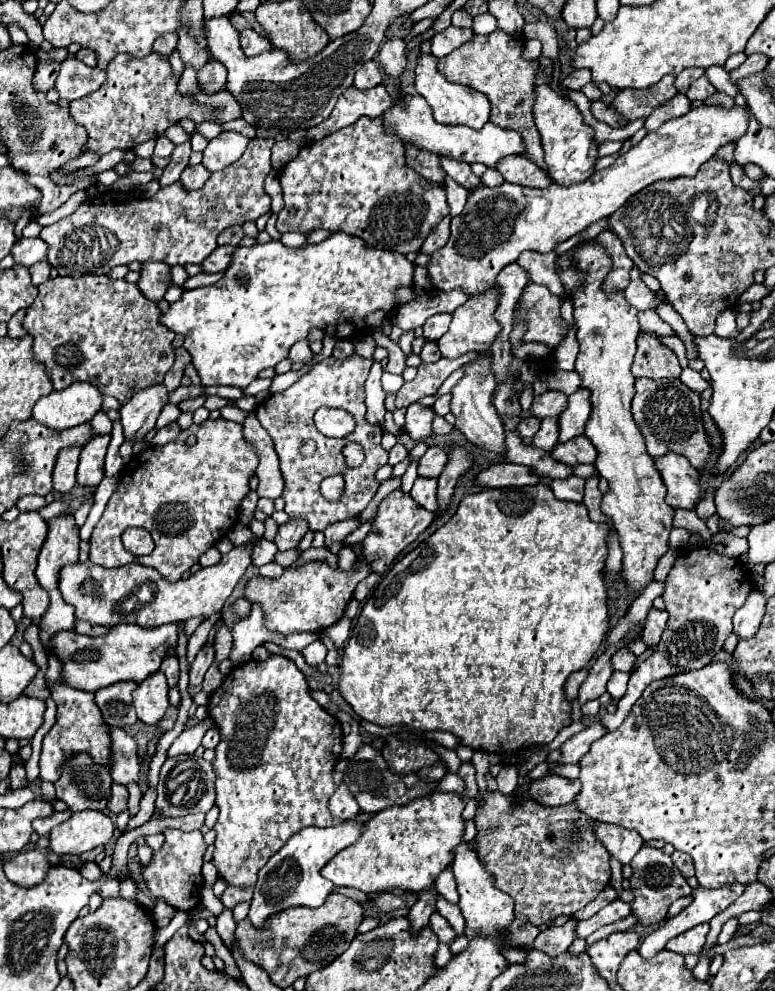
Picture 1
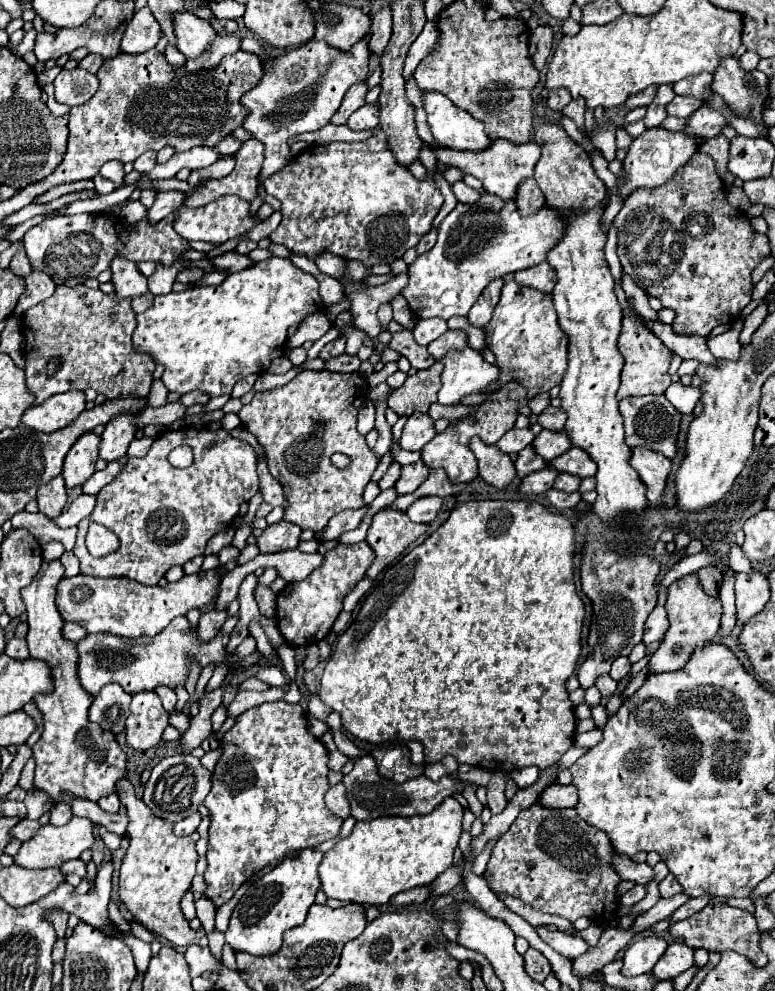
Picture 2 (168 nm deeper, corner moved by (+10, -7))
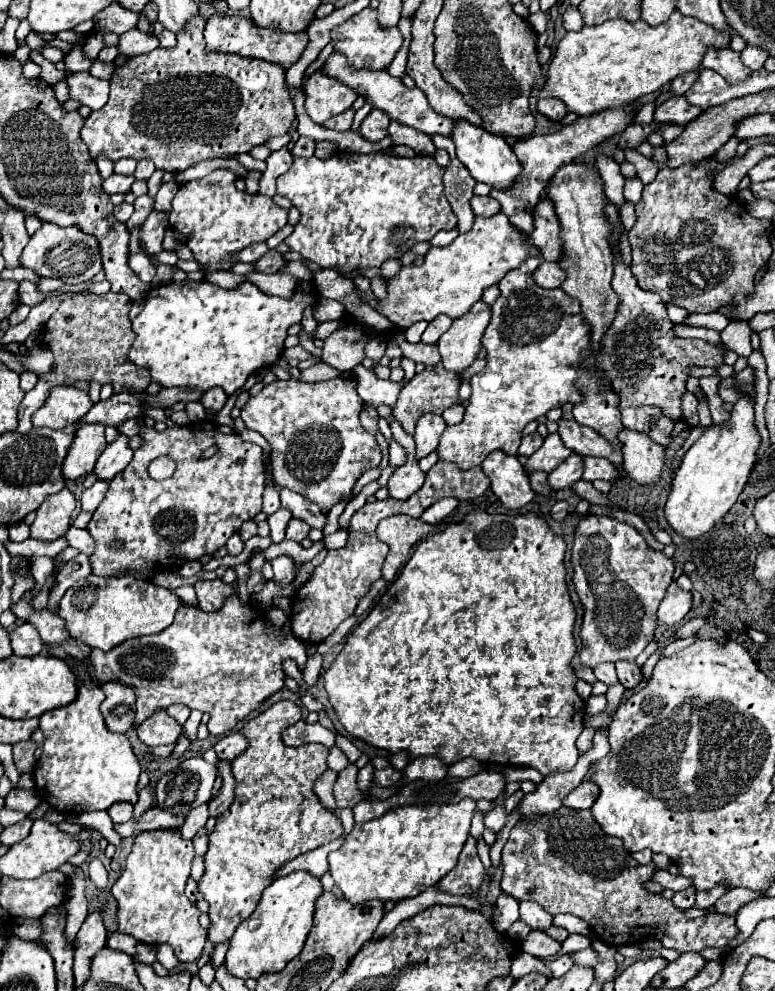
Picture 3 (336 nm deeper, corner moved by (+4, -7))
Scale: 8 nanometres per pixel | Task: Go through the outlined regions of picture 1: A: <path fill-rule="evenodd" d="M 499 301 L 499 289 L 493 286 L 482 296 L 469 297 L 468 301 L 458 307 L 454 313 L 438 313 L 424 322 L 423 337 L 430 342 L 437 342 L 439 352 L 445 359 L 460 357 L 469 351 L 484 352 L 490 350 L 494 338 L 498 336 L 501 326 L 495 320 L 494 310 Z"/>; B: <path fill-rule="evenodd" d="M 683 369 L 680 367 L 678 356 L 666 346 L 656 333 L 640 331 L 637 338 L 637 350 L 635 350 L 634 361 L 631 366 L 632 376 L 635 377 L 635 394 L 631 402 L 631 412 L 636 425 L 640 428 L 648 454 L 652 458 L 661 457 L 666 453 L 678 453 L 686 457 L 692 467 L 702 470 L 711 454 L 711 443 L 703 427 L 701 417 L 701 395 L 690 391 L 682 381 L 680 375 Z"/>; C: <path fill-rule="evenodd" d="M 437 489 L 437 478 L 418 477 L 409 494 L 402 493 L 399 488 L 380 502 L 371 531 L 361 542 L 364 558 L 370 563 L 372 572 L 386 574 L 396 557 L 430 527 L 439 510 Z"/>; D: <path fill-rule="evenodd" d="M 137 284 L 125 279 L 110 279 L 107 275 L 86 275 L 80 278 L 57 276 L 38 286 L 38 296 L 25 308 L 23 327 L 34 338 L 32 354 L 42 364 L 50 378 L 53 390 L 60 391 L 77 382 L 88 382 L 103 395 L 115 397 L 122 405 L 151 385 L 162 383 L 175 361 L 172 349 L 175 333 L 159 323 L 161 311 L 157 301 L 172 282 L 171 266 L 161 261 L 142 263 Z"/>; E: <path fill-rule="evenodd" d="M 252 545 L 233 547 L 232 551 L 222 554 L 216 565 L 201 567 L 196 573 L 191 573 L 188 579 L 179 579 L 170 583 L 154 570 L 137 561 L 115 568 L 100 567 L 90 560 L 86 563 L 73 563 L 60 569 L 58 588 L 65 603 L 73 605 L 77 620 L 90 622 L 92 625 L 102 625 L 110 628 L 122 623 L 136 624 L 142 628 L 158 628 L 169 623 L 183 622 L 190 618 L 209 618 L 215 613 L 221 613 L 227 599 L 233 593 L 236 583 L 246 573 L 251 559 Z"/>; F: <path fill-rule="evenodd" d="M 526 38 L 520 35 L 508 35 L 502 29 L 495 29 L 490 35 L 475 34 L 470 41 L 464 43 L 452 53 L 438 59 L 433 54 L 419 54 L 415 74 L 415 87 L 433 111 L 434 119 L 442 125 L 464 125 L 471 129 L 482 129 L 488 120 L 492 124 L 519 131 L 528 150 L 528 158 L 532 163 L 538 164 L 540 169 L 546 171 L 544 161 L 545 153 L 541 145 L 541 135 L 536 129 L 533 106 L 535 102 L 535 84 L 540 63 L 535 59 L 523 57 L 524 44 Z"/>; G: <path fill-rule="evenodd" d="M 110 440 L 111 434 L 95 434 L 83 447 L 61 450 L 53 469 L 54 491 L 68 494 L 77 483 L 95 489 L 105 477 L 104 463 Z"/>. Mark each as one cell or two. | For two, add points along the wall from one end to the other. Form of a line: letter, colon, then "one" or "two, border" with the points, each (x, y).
A: two, border (452, 314), (448, 328), (439, 337), (437, 342)
B: two, border (678, 378), (655, 379), (644, 376), (637, 380)
C: two, border (408, 495), (424, 508), (436, 514)
D: two, border (137, 284), (141, 294), (156, 303)
E: one
F: two, border (438, 59), (436, 68), (449, 80), (476, 89), (486, 98), (490, 106), (489, 119)
G: two, border (82, 447), (79, 452), (75, 473), (77, 482)

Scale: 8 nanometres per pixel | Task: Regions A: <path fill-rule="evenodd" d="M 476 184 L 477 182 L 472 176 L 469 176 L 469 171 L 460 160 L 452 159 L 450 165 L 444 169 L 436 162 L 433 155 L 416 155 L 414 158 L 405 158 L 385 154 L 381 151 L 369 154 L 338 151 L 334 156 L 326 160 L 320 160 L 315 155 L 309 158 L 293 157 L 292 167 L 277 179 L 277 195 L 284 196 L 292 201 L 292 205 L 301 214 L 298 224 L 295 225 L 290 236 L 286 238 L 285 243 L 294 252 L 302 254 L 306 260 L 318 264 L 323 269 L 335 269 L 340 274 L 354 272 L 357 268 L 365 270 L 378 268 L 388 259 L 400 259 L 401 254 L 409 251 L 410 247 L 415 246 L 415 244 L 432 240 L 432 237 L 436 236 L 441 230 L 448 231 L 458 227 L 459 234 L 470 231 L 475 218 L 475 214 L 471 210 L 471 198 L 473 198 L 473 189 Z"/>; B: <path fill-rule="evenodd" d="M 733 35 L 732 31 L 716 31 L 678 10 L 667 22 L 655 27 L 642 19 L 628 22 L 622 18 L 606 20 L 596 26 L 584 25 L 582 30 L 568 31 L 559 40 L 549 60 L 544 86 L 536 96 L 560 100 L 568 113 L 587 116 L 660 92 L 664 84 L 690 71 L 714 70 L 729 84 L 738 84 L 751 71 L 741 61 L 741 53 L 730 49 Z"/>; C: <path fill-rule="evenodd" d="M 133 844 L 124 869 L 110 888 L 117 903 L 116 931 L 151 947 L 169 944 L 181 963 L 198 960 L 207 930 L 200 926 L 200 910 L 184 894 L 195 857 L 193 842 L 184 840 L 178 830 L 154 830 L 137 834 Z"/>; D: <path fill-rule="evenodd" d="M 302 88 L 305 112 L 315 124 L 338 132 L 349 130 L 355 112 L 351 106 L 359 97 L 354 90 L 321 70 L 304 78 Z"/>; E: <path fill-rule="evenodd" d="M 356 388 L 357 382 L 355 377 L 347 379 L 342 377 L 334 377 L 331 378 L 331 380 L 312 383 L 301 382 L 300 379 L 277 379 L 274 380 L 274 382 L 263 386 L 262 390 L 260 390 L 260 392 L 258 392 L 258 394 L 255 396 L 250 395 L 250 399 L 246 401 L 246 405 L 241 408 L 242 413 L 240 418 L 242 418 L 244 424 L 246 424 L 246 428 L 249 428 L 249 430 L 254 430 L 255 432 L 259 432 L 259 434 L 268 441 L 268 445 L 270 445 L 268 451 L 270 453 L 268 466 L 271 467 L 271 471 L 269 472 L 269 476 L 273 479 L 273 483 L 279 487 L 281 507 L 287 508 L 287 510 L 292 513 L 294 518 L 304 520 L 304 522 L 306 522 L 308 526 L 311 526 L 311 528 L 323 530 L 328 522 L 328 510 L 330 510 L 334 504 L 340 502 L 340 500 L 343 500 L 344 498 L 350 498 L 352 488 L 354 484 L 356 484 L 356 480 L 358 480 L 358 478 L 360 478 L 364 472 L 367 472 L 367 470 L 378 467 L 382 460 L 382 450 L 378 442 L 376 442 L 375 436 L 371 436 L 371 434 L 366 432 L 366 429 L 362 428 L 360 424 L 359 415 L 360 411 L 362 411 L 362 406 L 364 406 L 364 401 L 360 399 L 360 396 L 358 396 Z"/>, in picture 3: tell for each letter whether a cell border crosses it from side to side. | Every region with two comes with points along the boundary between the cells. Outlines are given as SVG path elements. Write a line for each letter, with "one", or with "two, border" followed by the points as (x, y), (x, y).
A: two, border (445, 169), (442, 176), (444, 194), (451, 211), (455, 215), (457, 226)
B: two, border (728, 47), (716, 48), (711, 45), (701, 57), (701, 68)
C: one
D: two, border (351, 107), (333, 115), (321, 124)
E: two, border (279, 488), (285, 487), (301, 493), (326, 513)

